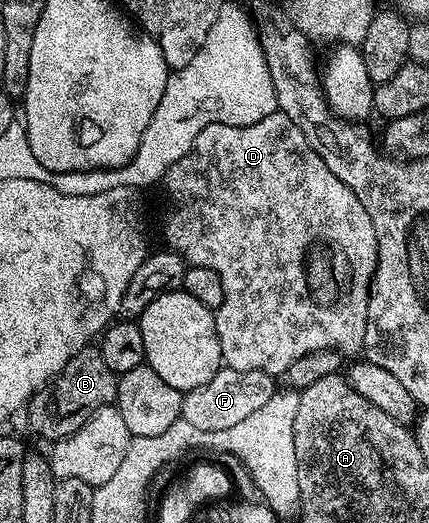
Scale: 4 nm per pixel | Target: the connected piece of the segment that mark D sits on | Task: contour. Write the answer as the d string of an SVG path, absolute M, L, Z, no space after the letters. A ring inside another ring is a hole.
M274 109L267 117L263 117L263 121L255 121L255 125L243 125L236 127L235 125L223 125L222 123L212 123L203 128L195 137L195 141L191 145L191 149L183 157L179 157L179 161L175 161L167 170L163 180L163 188L165 187L165 243L164 246L168 250L175 251L177 254L185 258L188 266L203 265L203 269L215 269L215 273L219 273L219 281L223 281L223 305L219 305L216 311L217 317L217 336L219 337L219 345L221 346L221 362L224 366L235 369L236 371L262 371L274 377L284 376L285 371L292 362L299 360L305 354L315 353L316 350L332 349L337 341L349 341L345 337L341 329L341 319L335 315L337 311L341 313L341 309L313 309L309 307L307 299L305 299L305 287L303 287L303 261L306 259L306 246L315 235L323 235L323 239L329 239L341 253L343 253L343 263L341 269L347 269L349 275L361 275L365 273L375 273L377 268L377 242L375 241L375 225L371 225L371 217L367 213L367 209L363 209L363 205L359 201L359 197L355 197L355 193L347 185L343 185L343 181L339 181L339 177L335 177L335 173L331 173L331 169L327 169L327 165L321 160L321 155L315 153L315 149L311 149L311 145L307 145L307 137L303 137L303 133L299 133L299 125L295 125L295 121L291 121L291 117L287 117L284 113ZM287 293L291 295L289 305L293 307L293 311L287 311Z

